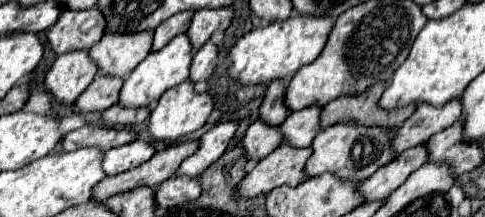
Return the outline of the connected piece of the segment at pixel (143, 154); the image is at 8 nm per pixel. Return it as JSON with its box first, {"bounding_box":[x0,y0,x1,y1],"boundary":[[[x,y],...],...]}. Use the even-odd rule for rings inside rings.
{"bounding_box":[103,140,155,176],"boundary":[[[135,140],[125,146],[117,146],[117,148],[107,150],[105,158],[103,158],[103,170],[109,176],[121,174],[121,172],[127,172],[127,170],[147,162],[153,154],[155,154],[153,144],[143,142],[143,140]]]}

